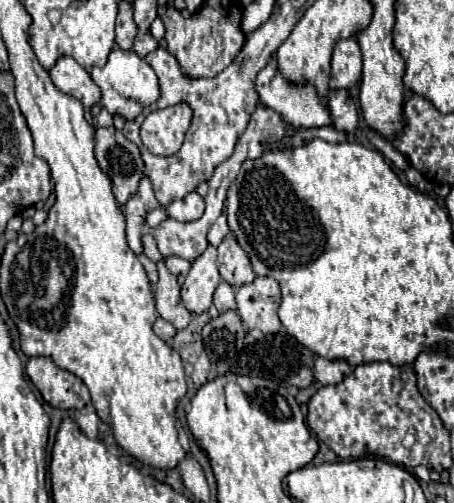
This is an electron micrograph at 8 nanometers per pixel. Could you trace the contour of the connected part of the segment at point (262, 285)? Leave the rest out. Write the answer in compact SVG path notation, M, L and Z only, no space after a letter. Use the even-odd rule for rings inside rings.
M256 278L252 284L236 290L238 314L248 330L274 334L280 328L278 306L280 286L274 278Z

